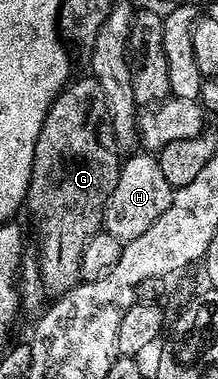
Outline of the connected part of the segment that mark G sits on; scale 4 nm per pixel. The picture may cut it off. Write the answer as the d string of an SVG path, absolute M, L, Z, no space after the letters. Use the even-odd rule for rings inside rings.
M94 77L86 78L76 78L52 101L41 125L41 133L37 137L31 180L25 200L25 211L31 214L35 239L39 242L39 283L51 297L64 295L80 282L79 262L83 250L87 242L103 227L103 209L117 185L121 166L121 155L118 155L120 152L117 150L113 125L107 116L107 98Z

